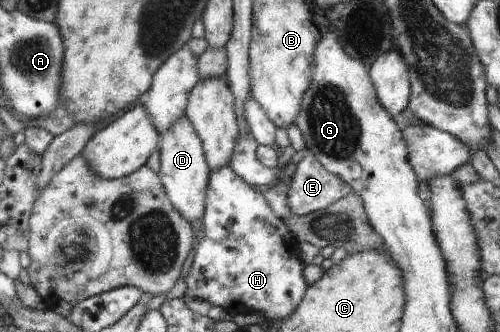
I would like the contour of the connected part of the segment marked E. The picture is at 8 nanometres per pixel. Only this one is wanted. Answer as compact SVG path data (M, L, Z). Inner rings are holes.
M309 153L297 165L288 185L287 204L294 215L303 216L346 197L352 188L330 173Z

